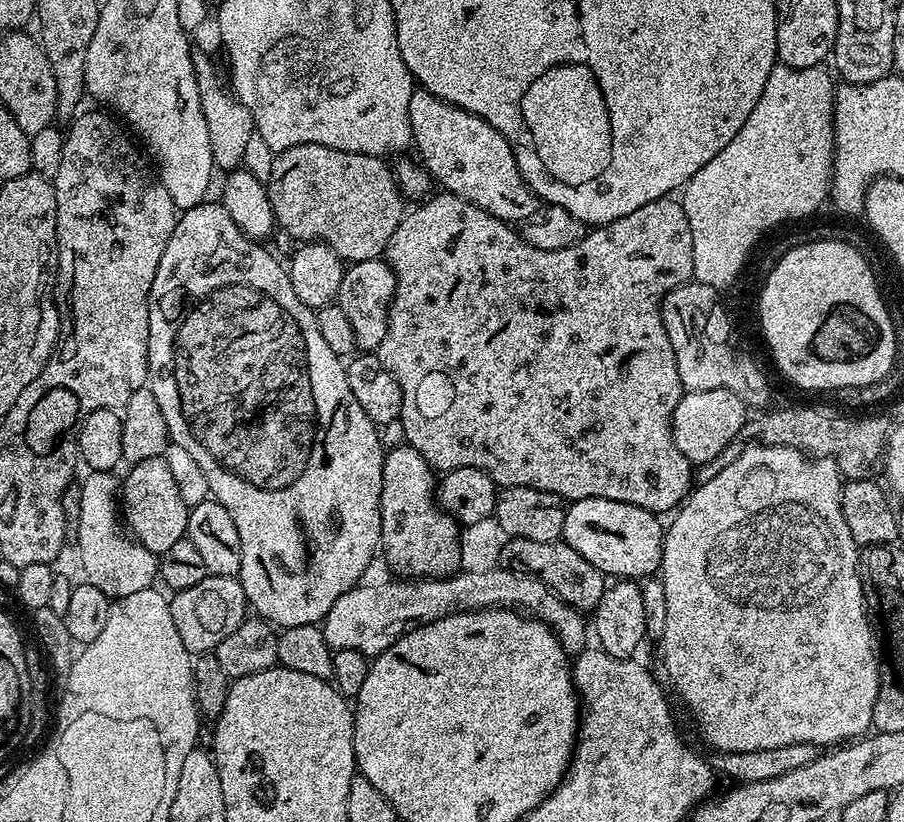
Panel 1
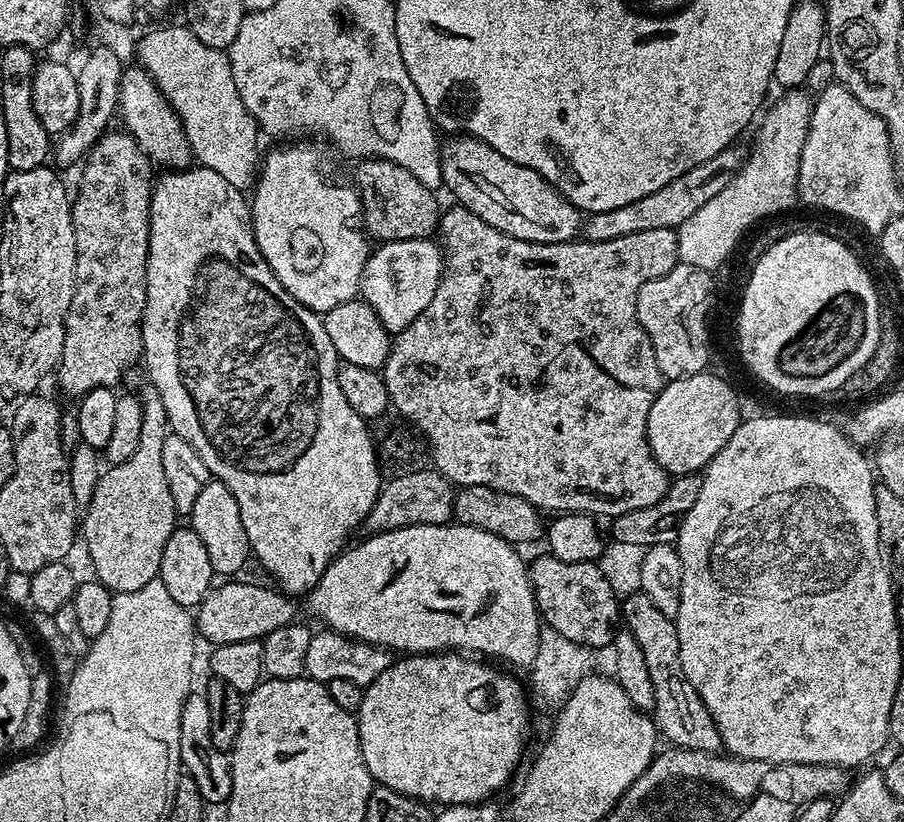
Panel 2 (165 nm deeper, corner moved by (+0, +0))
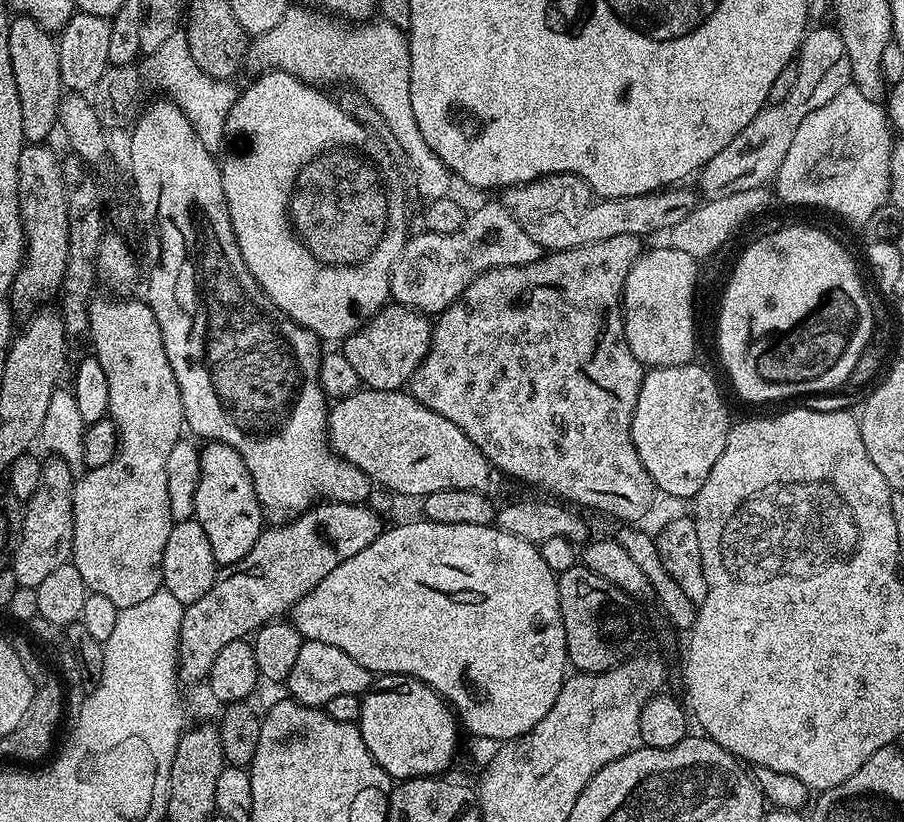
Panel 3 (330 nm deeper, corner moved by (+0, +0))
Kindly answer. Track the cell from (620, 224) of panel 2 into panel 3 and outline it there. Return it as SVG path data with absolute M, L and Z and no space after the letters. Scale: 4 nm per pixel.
M835 27L814 28L800 43L800 51L794 61L797 68L794 90L790 91L784 101L777 104L769 103L761 108L760 113L700 169L698 192L704 200L726 198L730 194L735 194L737 189L750 188L753 184L760 183L760 180L765 181L769 172L776 168L781 157L790 149L790 142L793 141L802 120L812 111L826 106L850 83L852 67L850 54L846 54L846 42L842 42Z

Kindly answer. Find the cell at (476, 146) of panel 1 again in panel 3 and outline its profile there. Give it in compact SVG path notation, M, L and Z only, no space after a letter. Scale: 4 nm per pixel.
M553 174L541 176L539 180L532 180L529 184L515 184L512 188L503 189L502 203L506 210L510 210L510 214L514 214L522 230L526 230L526 234L530 234L530 238L540 244L541 249L564 252L567 248L581 248L587 244L602 242L606 238L618 238L618 234L647 238L651 232L671 230L698 206L697 193L684 187L688 186L673 186L659 192L626 198L597 198L592 187L580 176Z

